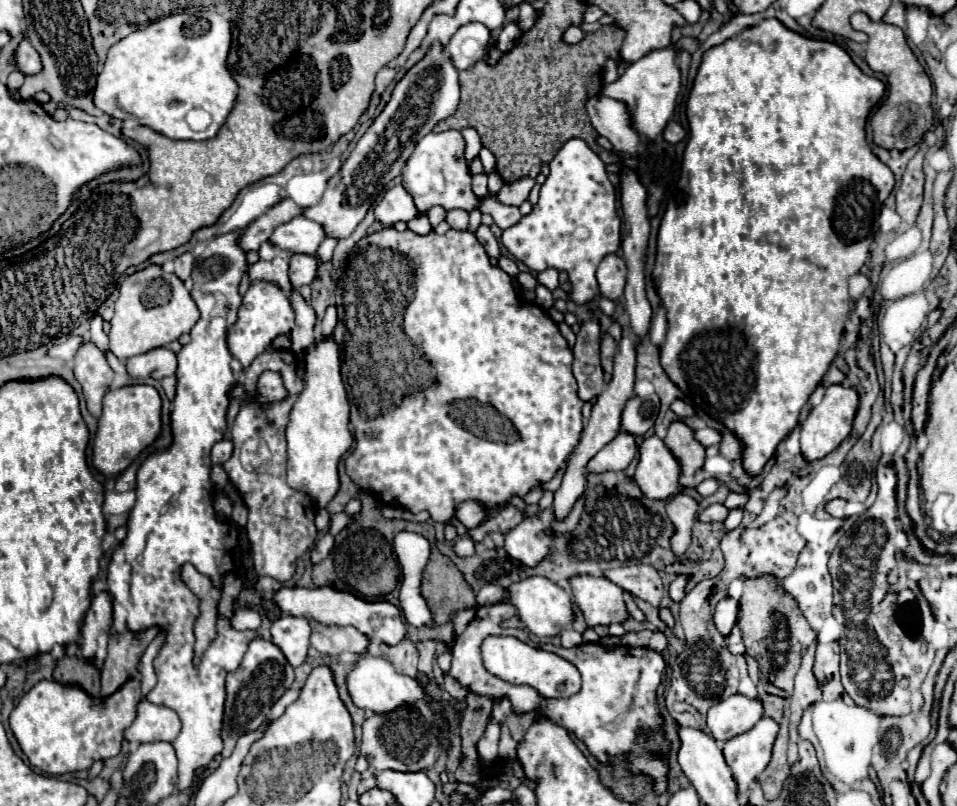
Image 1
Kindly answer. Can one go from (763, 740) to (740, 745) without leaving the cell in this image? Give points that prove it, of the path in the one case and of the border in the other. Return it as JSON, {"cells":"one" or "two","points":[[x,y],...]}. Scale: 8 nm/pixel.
{"cells":"one","points":[[751,742]]}

